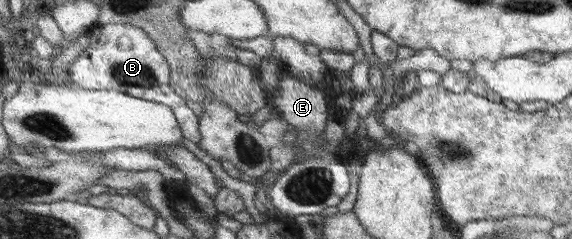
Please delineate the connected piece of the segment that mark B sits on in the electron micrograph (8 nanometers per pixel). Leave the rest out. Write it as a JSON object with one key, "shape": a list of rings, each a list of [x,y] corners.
{"shape":[[[107,23],[91,27],[85,35],[89,37],[88,47],[69,67],[68,76],[71,76],[72,84],[89,90],[115,90],[141,100],[163,104],[172,109],[185,140],[199,143],[199,120],[185,105],[185,99],[171,87],[171,68],[163,54],[157,52],[156,45],[149,40],[143,28],[131,24]]]}

